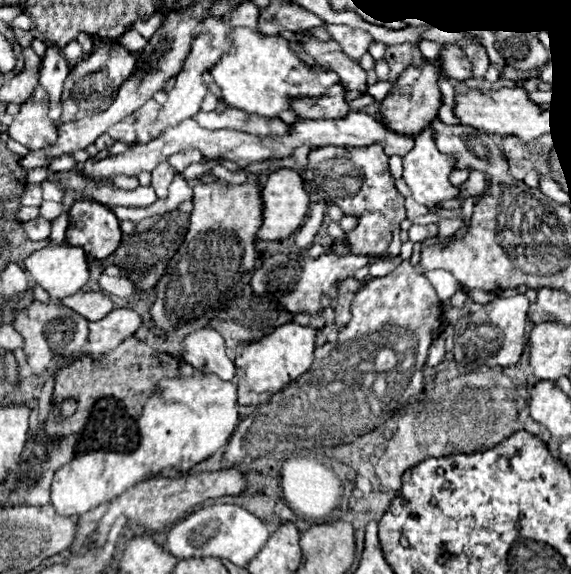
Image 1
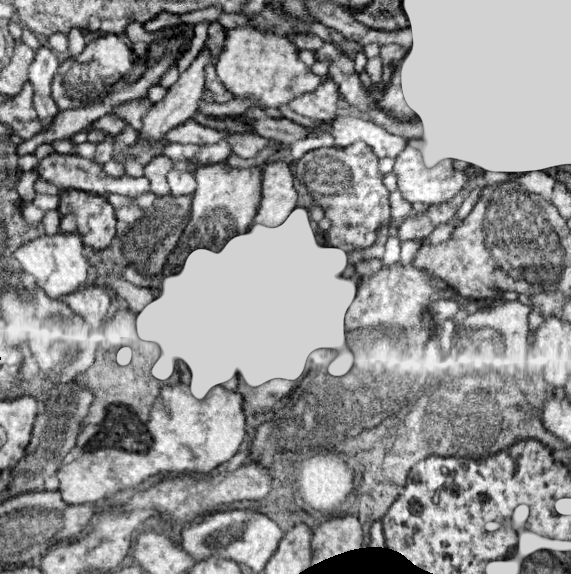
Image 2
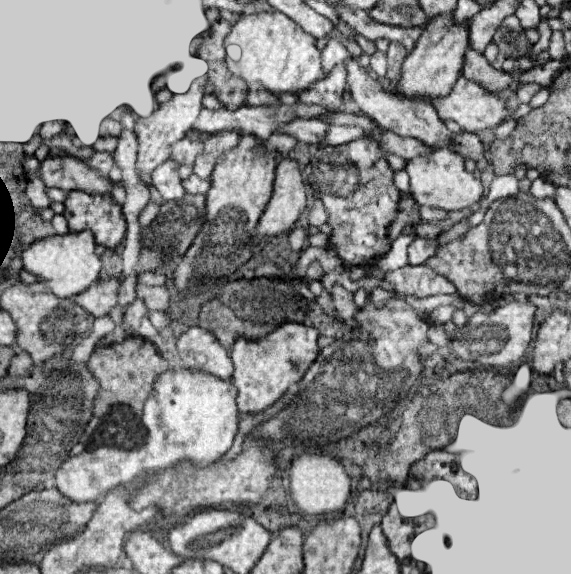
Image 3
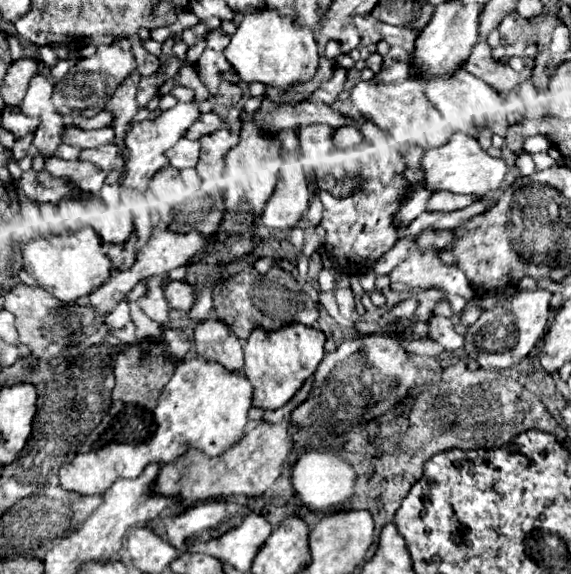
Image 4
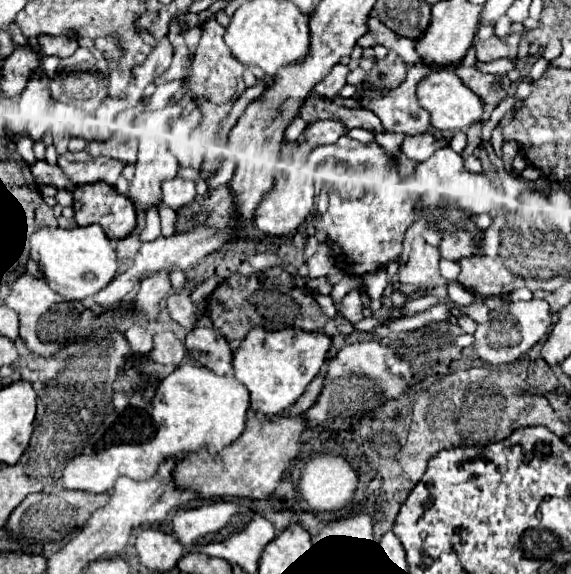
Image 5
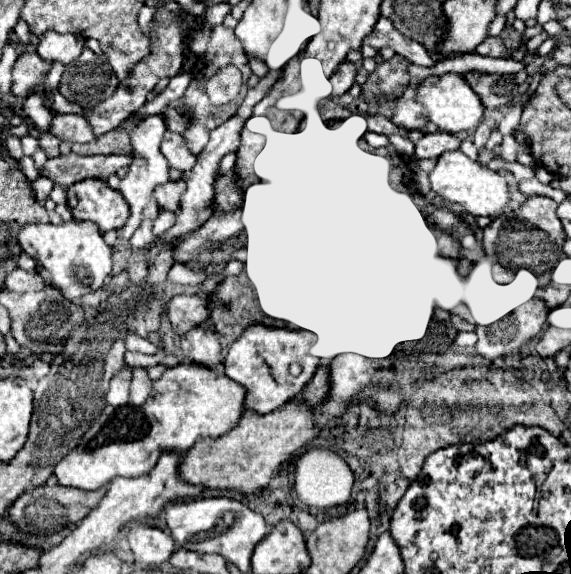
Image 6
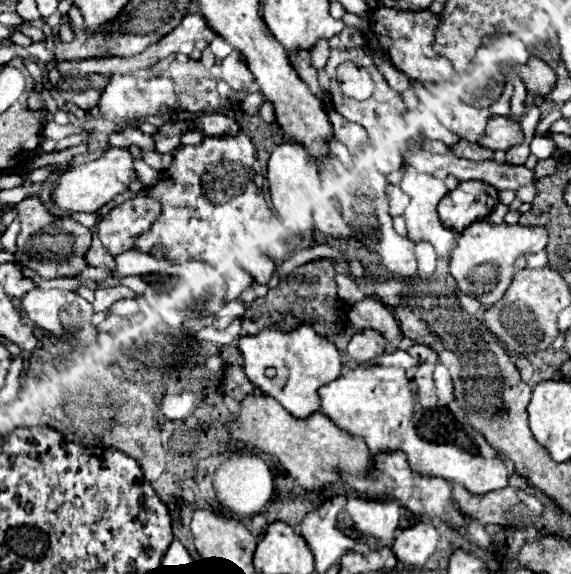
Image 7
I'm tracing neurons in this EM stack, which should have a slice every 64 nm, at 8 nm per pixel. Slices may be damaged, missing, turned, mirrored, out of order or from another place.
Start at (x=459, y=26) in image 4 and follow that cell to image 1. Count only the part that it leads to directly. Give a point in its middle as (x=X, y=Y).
(x=413, y=104)

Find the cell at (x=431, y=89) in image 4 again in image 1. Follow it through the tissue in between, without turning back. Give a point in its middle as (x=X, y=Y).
(x=505, y=111)

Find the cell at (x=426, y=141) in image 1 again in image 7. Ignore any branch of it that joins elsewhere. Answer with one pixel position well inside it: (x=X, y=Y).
(x=84, y=187)

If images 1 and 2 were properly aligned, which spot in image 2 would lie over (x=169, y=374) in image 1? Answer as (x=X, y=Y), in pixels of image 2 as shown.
(x=174, y=387)

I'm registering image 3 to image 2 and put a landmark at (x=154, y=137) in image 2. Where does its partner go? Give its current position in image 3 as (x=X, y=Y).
(x=160, y=138)

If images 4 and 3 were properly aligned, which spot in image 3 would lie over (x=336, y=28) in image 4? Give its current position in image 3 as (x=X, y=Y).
(x=340, y=26)

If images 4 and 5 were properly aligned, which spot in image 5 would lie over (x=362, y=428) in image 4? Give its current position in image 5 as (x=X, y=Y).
(x=363, y=431)

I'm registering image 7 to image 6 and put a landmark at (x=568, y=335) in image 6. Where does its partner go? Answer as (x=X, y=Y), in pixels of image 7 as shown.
(x=7, y=331)

